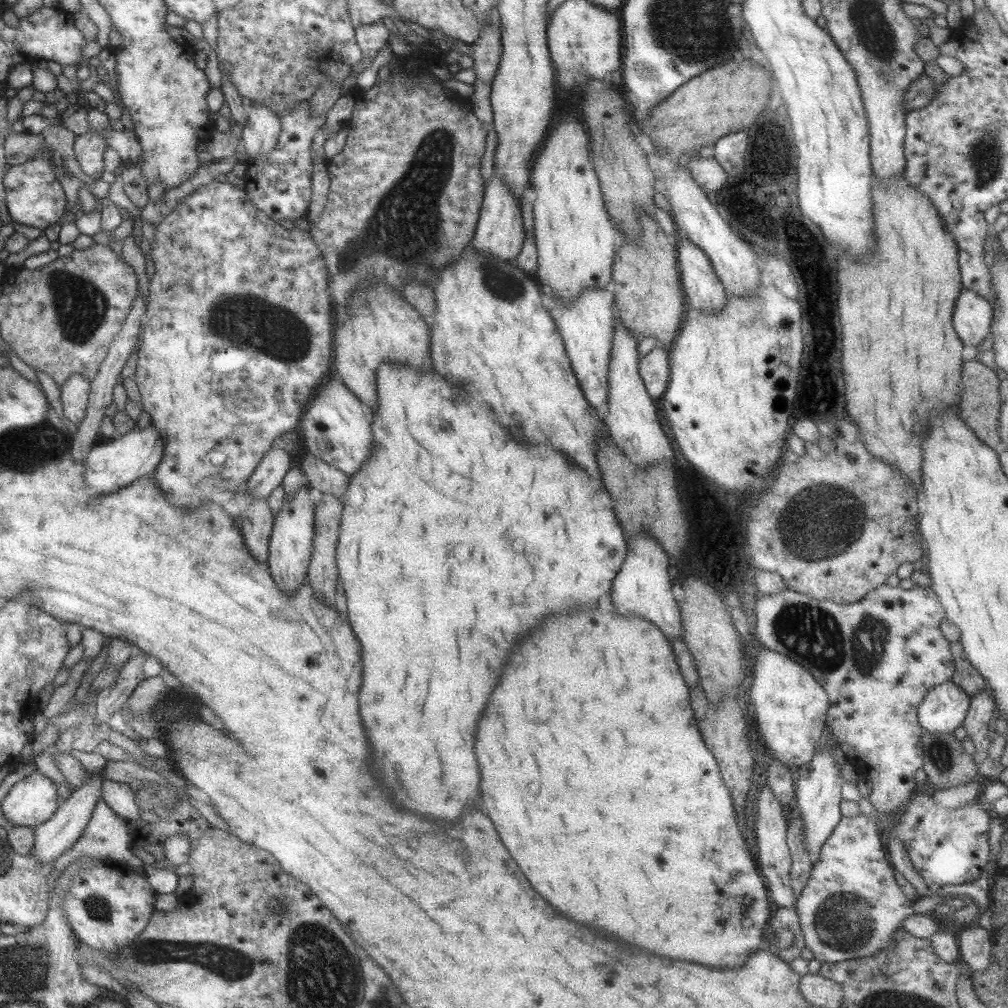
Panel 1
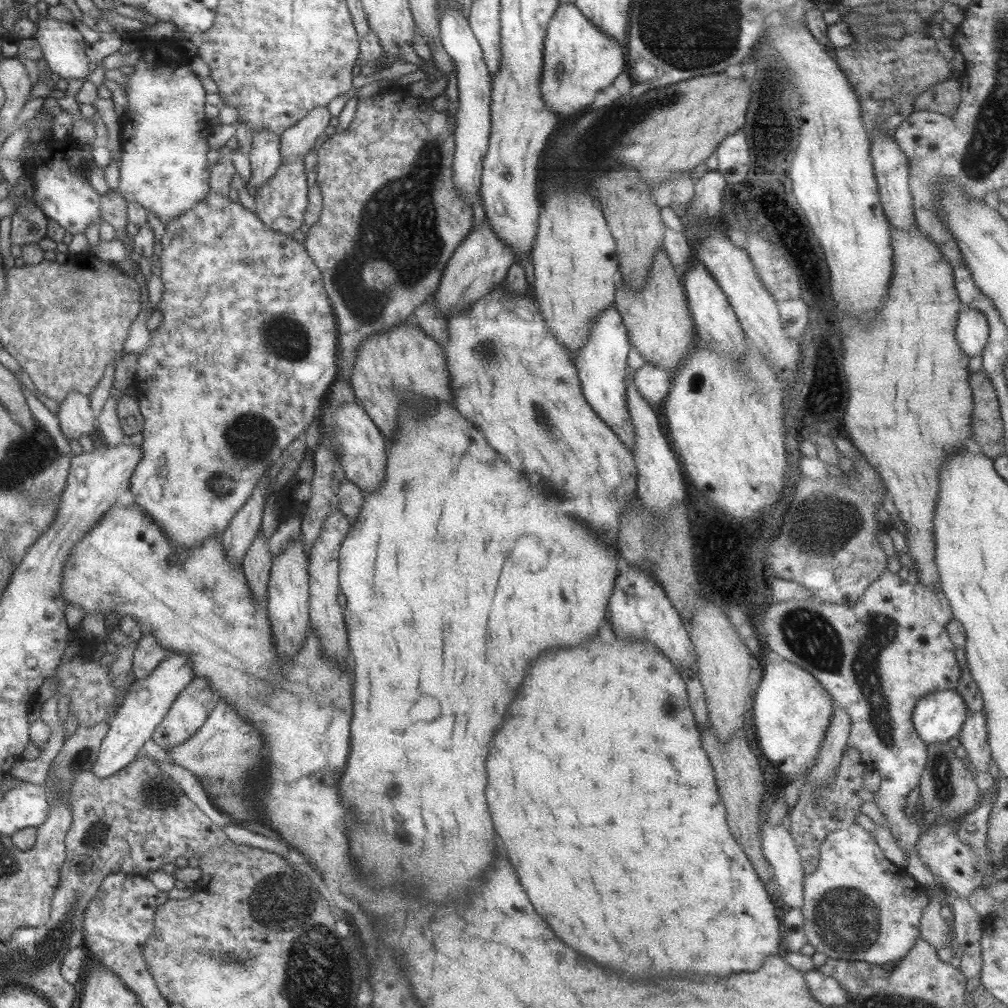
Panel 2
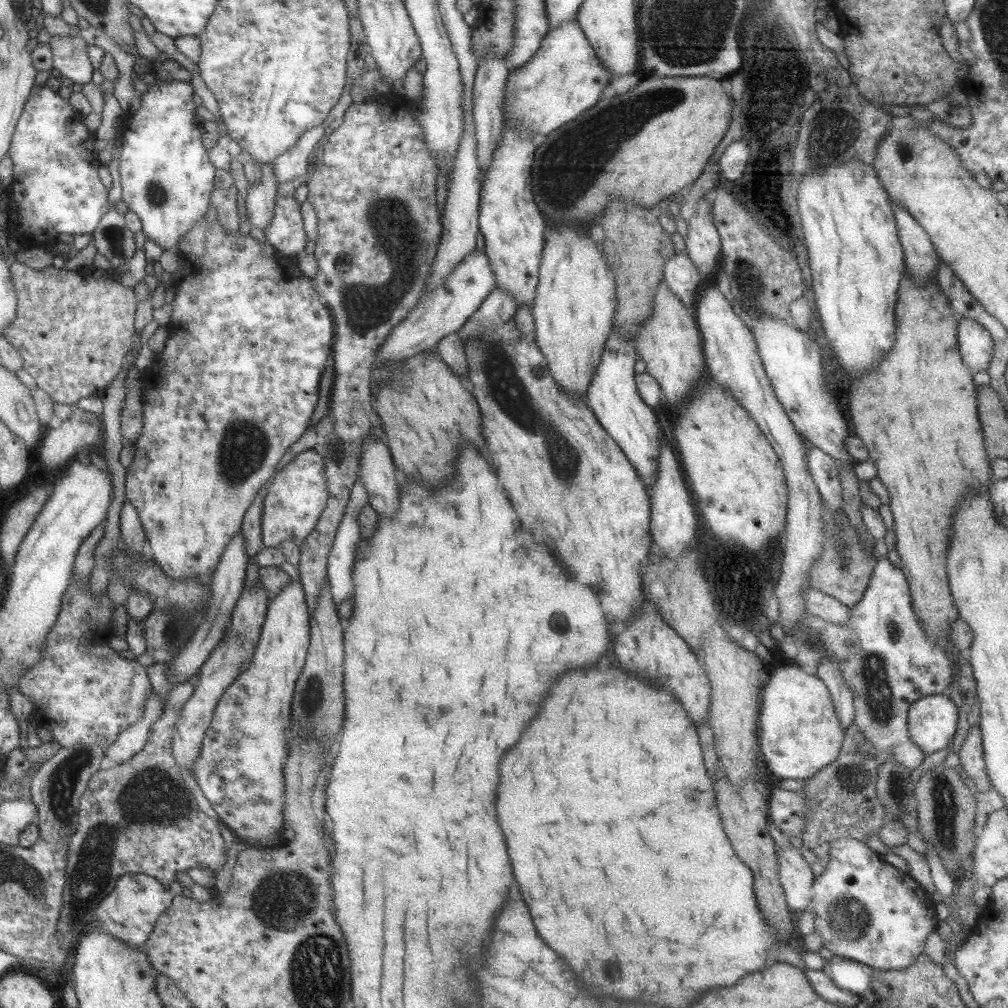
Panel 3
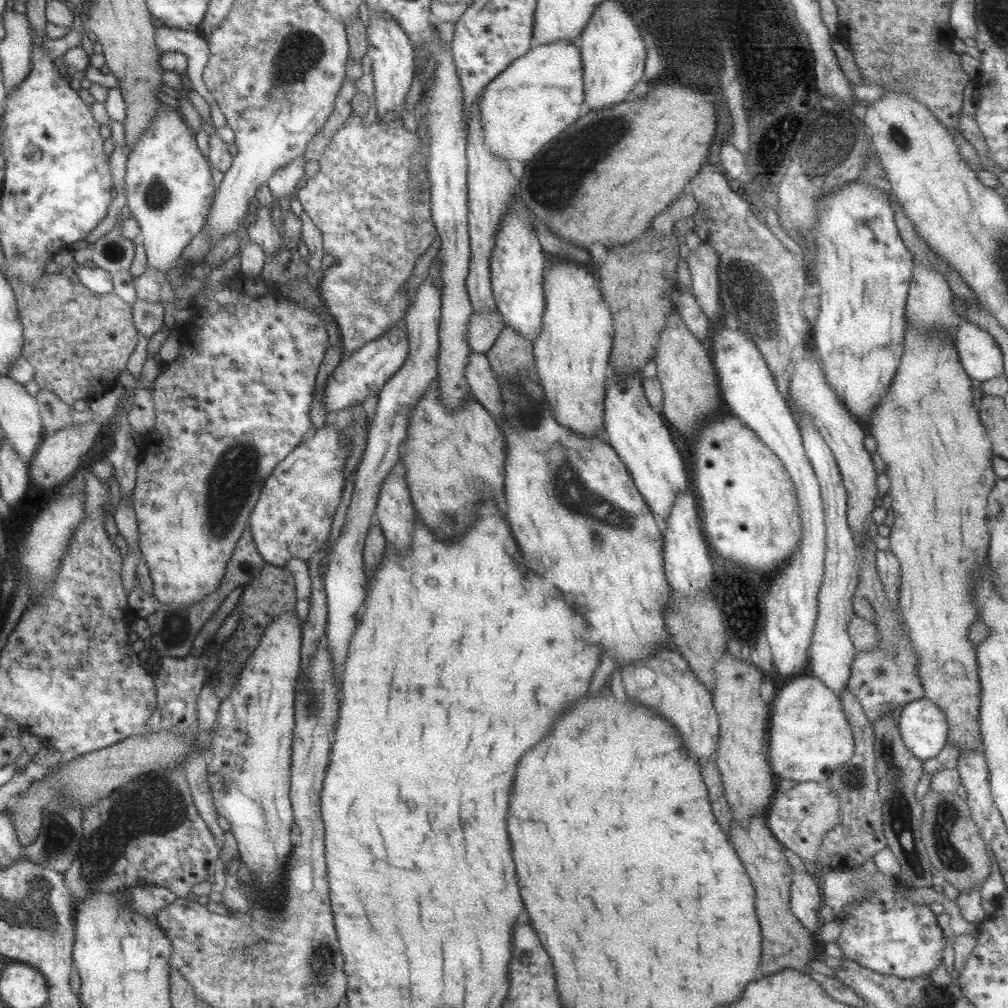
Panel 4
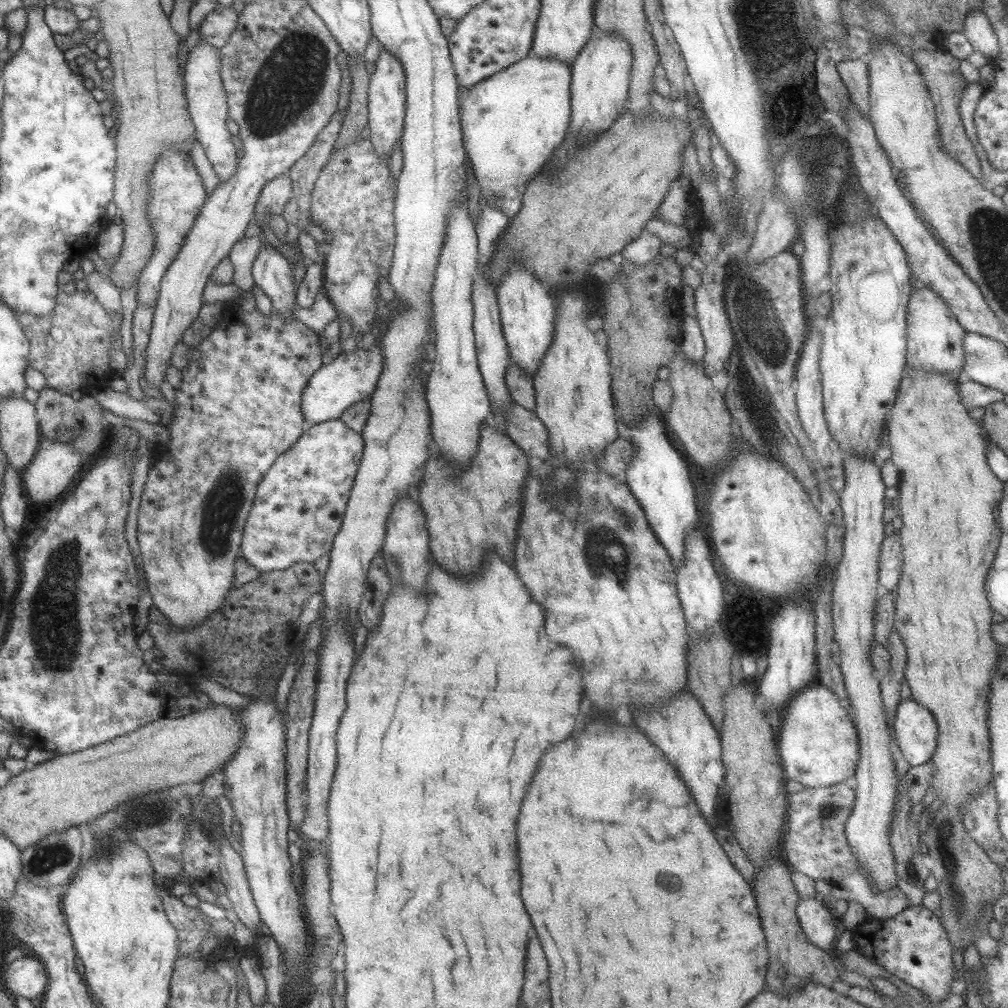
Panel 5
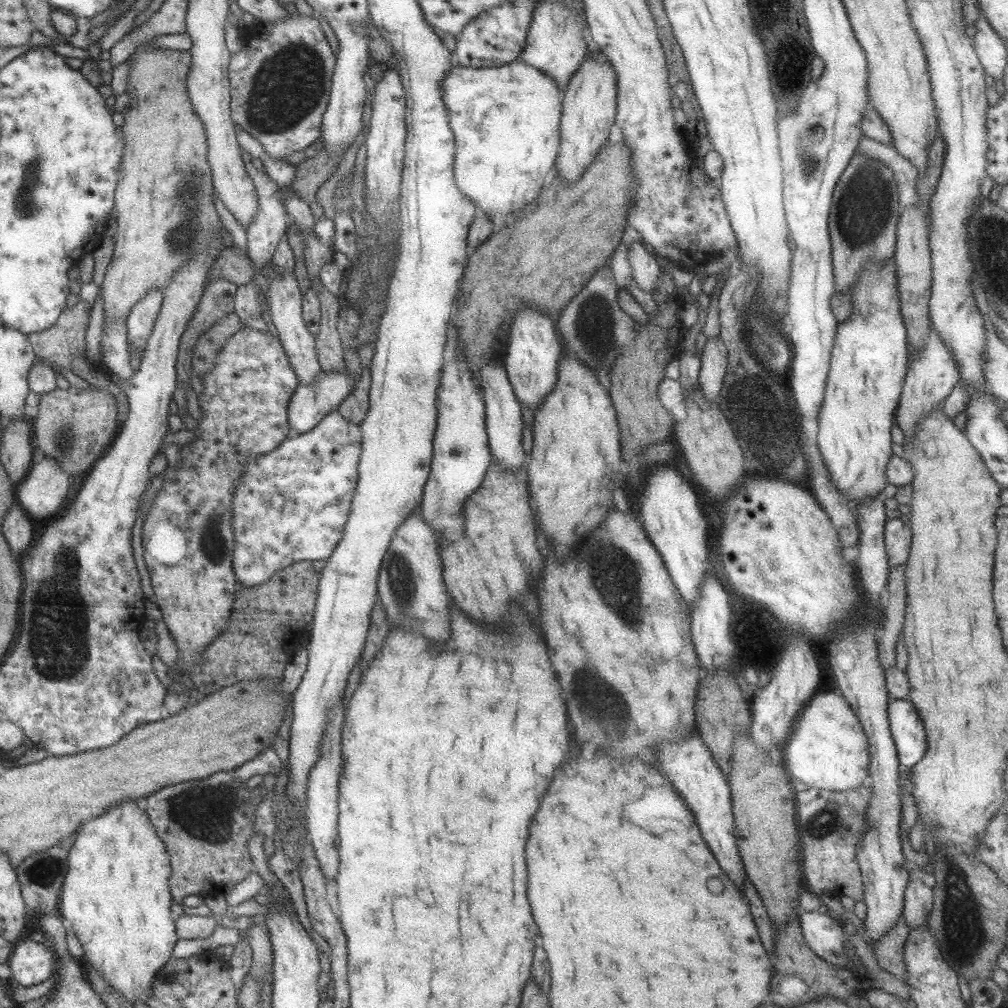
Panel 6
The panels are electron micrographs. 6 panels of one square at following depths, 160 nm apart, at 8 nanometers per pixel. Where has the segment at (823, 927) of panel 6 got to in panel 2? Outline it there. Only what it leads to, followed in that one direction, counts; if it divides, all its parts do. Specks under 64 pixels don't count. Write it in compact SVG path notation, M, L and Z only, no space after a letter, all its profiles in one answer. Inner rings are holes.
M763 824L760 831L761 850L770 866L771 878L778 886L784 909L803 905L801 857L791 835L777 824Z

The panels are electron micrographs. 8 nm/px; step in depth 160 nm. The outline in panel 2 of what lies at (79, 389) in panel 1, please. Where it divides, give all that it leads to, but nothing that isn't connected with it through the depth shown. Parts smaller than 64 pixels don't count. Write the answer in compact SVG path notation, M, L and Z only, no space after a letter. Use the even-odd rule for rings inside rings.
M70 392L65 400L58 403L59 429L65 439L77 440L80 436L91 436L95 431L95 416L90 408L88 394Z

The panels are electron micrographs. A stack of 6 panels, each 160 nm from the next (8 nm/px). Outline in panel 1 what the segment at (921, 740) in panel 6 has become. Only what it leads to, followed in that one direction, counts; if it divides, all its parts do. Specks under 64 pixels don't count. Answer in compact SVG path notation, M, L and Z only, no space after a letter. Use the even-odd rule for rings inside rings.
M952 681L928 689L919 703L916 717L919 726L929 734L945 734L962 726L970 697Z

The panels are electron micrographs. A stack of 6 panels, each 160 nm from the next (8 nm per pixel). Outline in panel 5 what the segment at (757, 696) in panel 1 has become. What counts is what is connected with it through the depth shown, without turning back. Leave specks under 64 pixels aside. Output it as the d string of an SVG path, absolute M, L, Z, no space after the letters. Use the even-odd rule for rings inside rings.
M817 683L800 690L790 698L780 713L780 725L775 735L778 757L786 780L794 780L807 788L831 786L843 782L854 774L859 760L857 733L848 710L842 705L840 698L826 686Z

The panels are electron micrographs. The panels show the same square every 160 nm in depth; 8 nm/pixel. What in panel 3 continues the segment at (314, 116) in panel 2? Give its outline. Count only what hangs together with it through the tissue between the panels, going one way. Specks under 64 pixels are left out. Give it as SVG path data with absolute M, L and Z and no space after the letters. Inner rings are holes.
M321 124L306 130L291 148L274 159L271 165L276 184L306 175L311 152L323 134L325 130Z

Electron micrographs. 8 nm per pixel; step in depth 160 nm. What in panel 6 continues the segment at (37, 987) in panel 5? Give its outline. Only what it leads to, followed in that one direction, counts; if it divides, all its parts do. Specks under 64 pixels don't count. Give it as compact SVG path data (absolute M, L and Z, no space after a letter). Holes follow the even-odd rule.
M31 940L17 944L7 962L12 984L16 986L31 986L47 980L57 970L57 964L47 944Z

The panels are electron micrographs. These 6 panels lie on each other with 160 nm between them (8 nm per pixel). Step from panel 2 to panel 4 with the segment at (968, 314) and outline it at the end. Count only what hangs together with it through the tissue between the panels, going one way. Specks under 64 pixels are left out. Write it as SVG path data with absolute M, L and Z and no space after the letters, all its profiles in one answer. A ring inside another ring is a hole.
M965 320L958 325L953 339L959 362L974 384L995 378L1003 372L1001 351L987 331Z

